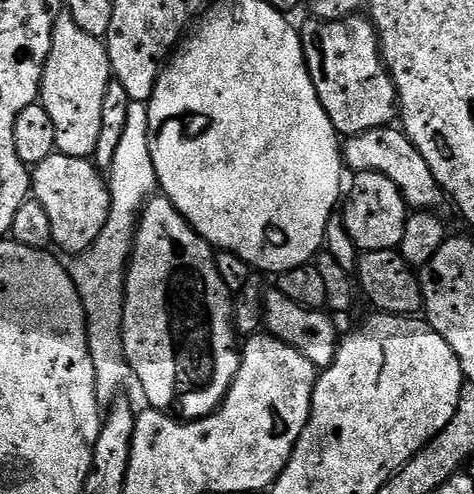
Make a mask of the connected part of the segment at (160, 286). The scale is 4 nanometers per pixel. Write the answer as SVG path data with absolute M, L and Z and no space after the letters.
M164 194L154 195L152 200L145 203L145 208L141 211L141 218L137 222L137 236L133 239L133 255L129 257L129 267L125 273L123 346L125 356L129 360L129 371L135 380L141 383L141 392L145 395L146 402L149 403L146 405L153 410L168 410L185 422L202 420L221 407L221 402L229 392L229 387L233 385L233 379L236 378L241 365L239 340L234 329L234 301L231 299L227 286L223 286L223 278L219 278L219 270L215 270L214 255L215 252L211 245L185 221L183 214L179 214L179 210L175 210L173 203Z

